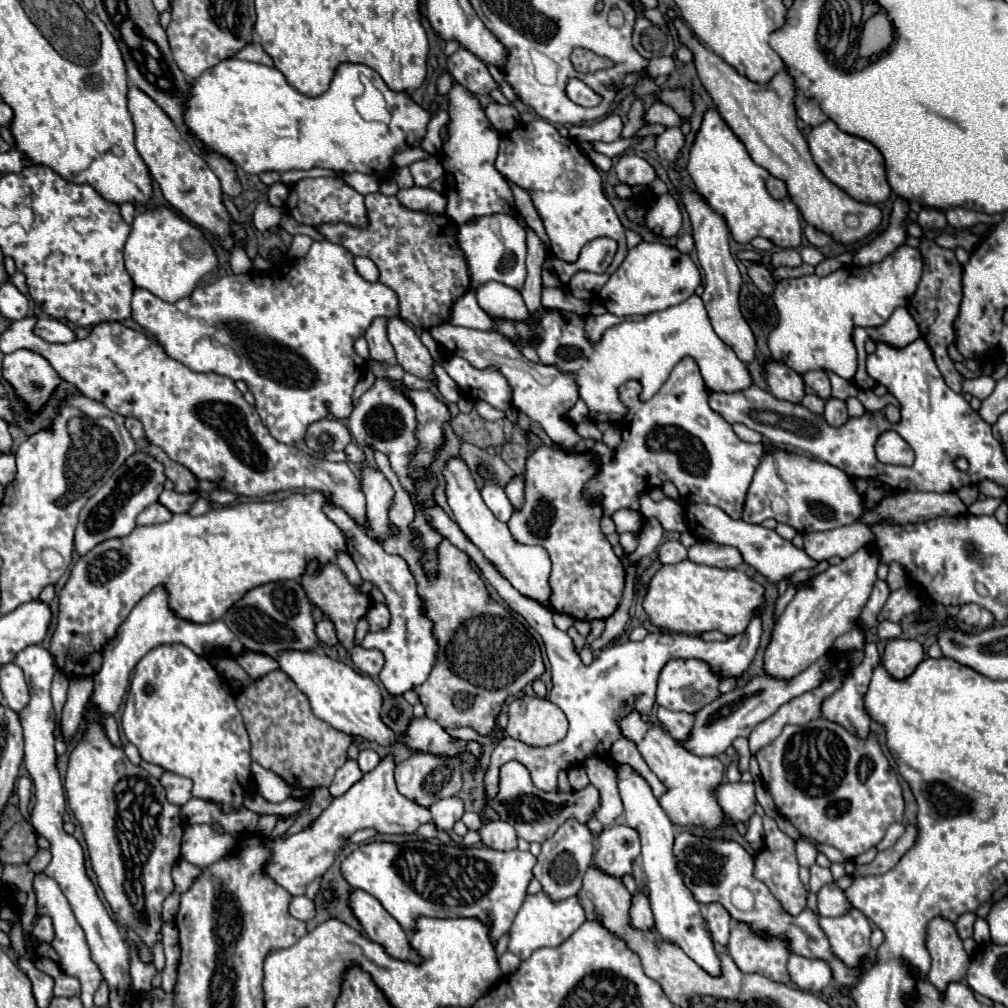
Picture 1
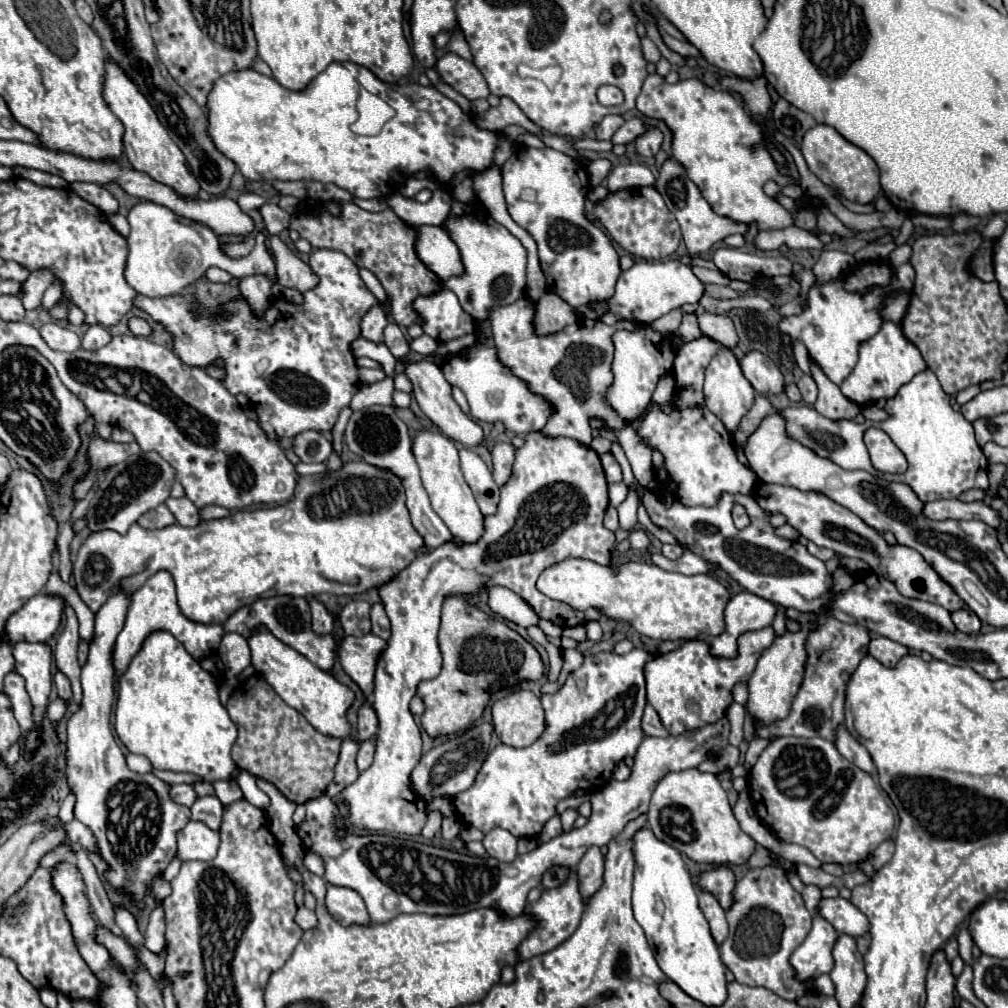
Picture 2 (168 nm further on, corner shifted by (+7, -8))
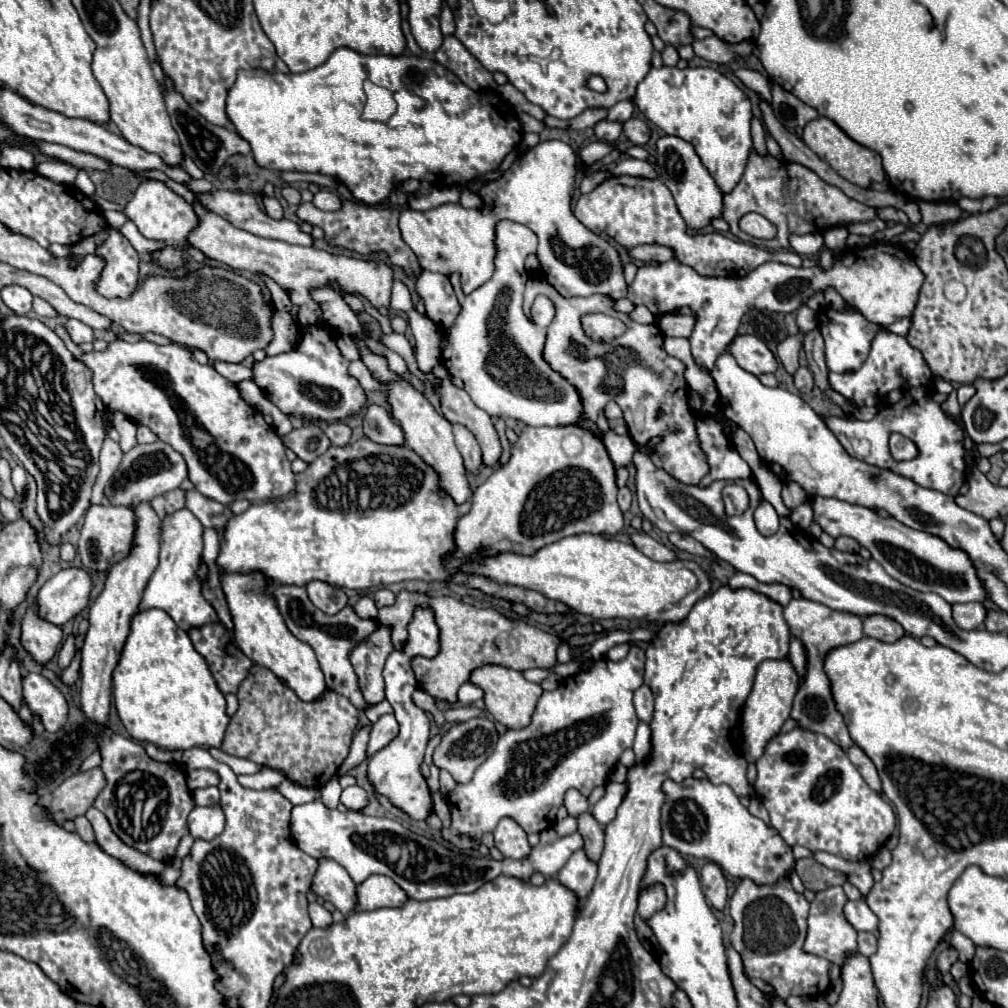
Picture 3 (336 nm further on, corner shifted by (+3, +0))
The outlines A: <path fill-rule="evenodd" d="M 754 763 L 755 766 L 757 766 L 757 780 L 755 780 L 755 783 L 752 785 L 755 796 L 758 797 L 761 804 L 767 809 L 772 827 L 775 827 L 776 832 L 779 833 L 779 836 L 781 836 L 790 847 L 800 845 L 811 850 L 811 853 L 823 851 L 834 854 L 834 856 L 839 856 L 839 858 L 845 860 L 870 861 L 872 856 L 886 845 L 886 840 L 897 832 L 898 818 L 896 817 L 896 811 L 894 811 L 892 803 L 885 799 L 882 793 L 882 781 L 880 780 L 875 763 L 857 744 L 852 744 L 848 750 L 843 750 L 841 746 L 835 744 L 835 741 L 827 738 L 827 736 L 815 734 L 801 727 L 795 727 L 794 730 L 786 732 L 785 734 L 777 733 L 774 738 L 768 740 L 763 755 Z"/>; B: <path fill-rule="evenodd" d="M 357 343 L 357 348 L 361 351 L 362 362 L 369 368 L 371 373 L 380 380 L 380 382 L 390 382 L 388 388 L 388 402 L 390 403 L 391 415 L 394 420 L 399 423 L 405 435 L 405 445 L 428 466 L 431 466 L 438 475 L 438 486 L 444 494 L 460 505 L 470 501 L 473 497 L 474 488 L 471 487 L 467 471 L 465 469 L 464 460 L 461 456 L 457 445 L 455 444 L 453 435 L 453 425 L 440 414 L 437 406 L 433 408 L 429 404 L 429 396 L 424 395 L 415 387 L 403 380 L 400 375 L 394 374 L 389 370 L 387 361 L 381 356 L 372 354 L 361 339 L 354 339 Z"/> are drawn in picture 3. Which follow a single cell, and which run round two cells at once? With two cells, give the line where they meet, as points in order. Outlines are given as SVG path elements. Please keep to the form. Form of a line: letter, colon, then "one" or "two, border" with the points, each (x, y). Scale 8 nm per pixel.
A: two, border (846, 750), (845, 753), (848, 759), (866, 783), (872, 789), (882, 794)
B: one

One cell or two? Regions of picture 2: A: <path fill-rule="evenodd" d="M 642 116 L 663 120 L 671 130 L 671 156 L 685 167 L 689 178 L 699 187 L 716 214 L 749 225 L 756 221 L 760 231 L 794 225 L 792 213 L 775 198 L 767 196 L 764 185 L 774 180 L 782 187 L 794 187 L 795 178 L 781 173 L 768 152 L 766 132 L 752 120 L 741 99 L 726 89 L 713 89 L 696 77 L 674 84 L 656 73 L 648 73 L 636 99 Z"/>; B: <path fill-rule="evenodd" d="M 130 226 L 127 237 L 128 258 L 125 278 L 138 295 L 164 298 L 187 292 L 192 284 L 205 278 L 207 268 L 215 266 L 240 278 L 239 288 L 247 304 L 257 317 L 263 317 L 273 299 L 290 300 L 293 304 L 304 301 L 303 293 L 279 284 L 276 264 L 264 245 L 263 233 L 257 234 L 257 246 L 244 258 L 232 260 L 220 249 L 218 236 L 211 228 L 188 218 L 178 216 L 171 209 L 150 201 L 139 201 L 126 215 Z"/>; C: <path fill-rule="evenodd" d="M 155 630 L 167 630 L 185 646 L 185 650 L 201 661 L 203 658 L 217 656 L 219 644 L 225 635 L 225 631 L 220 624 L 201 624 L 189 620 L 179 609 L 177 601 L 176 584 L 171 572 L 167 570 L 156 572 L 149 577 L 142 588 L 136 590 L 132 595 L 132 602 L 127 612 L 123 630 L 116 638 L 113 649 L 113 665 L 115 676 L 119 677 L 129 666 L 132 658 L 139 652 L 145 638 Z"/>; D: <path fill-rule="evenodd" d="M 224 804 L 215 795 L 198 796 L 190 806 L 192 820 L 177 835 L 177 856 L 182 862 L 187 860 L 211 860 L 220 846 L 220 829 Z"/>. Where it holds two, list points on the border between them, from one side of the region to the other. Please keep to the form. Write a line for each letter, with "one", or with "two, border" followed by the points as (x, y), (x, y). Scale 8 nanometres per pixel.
A: one
B: two, border (240, 278), (246, 275), (263, 275), (270, 282), (270, 291), (274, 298)
C: one
D: two, border (192, 820), (202, 821), (212, 829), (218, 829)

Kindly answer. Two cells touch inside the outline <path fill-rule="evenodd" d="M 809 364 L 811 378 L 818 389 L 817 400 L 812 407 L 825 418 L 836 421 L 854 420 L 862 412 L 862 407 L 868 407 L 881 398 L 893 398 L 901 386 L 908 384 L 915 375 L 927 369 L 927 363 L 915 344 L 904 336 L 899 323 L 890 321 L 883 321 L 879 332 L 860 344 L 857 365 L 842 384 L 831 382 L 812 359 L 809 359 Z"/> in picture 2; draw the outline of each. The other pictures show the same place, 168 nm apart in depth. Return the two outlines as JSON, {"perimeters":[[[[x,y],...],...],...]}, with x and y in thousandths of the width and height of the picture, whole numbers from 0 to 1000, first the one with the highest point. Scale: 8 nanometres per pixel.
{"perimeters":[[[[877,319],[868,333],[853,341],[851,359],[846,369],[832,382],[834,390],[853,405],[861,404],[874,395],[884,396],[894,383],[904,379],[908,372],[920,366],[908,341],[900,337],[892,320]]],[[[803,356],[803,361],[805,375],[812,386],[811,397],[806,401],[809,408],[824,417],[847,417],[855,409],[853,403],[836,393],[832,382],[824,379],[810,359]]]]}

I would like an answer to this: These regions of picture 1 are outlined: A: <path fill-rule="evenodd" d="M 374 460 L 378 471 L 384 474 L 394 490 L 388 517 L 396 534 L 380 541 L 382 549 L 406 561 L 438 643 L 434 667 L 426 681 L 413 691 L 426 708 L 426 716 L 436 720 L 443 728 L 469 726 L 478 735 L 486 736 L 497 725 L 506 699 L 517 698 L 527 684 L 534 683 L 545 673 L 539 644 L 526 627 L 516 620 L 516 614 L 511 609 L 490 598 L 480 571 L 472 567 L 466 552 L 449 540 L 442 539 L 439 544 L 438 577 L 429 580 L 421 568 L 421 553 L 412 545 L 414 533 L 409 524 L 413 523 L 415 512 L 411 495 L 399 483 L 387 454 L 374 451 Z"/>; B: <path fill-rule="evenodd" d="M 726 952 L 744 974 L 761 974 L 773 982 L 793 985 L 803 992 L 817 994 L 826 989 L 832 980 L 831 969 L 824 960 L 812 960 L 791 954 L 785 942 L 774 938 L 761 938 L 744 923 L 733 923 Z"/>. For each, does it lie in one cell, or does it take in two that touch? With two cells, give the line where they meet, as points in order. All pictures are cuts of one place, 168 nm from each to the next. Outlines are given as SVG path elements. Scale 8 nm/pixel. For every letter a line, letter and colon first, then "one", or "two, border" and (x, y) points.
A: one
B: two, border (790, 952), (786, 960), (786, 970), (791, 984)

